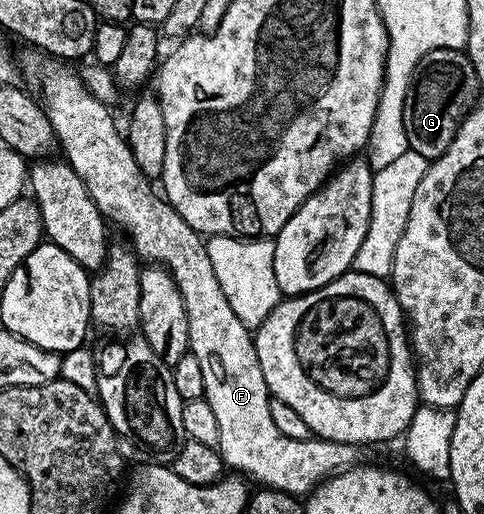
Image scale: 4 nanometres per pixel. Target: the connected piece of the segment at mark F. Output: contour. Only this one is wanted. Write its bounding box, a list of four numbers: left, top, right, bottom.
[36,61,361,497]

